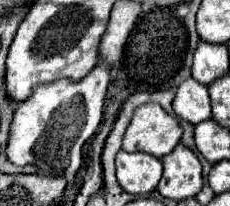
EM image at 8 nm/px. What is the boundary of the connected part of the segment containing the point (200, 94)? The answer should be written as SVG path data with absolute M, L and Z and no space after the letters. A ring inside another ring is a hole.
M187 78L177 88L177 94L173 100L173 110L179 118L183 118L191 124L199 124L199 122L211 118L211 102L209 102L207 86L199 84L193 78Z

